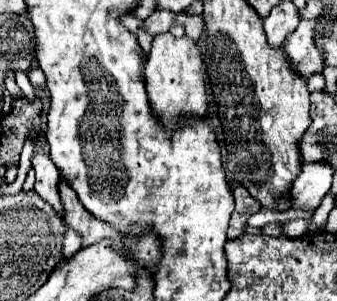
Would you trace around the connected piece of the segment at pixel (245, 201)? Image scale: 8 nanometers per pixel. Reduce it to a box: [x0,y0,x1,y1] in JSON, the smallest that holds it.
[227,185,261,239]

